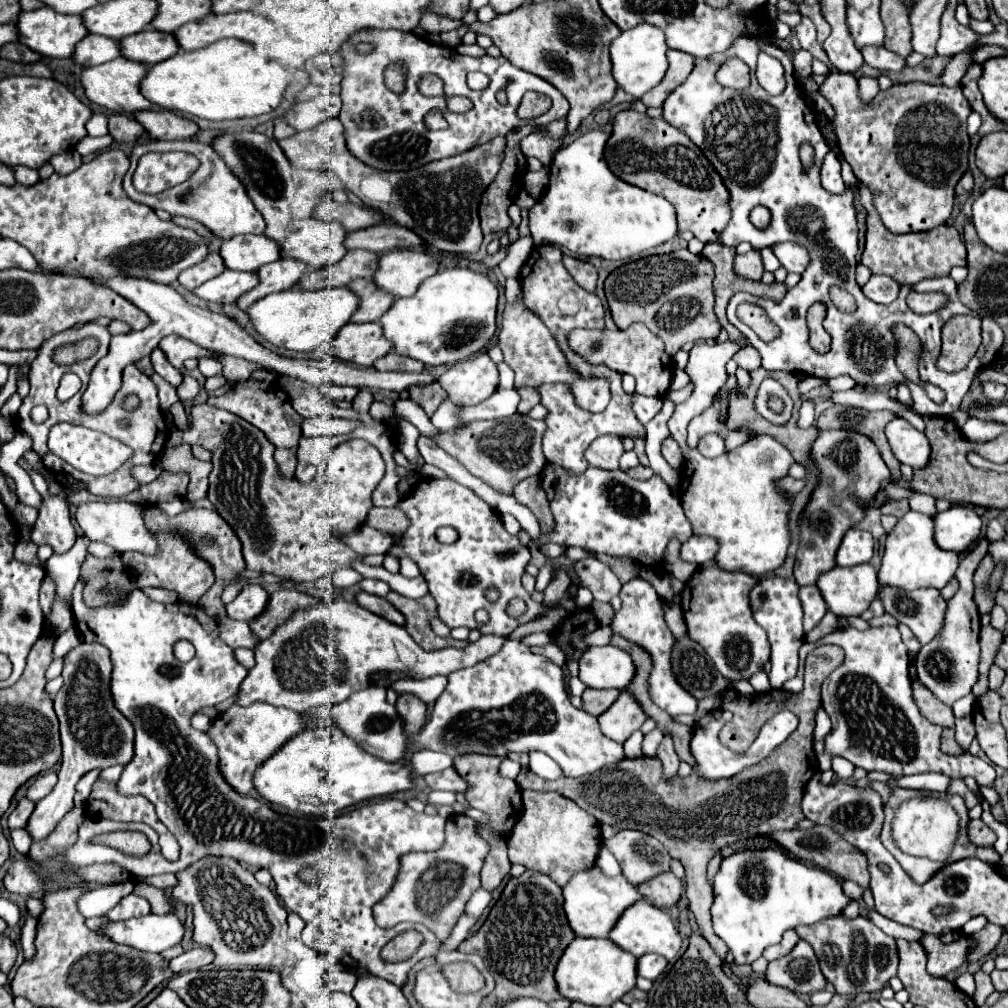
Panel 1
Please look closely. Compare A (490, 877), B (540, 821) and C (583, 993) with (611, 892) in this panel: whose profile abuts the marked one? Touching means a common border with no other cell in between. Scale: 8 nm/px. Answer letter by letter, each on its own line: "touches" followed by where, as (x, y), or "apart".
A: apart
B: touches (577, 871)
C: touches (592, 936)

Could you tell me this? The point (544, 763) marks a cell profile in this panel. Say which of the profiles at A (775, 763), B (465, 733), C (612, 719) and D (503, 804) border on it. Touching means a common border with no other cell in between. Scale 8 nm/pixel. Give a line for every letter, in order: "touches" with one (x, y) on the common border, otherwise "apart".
A: touches (543, 777)
B: touches (551, 758)
C: apart
D: apart

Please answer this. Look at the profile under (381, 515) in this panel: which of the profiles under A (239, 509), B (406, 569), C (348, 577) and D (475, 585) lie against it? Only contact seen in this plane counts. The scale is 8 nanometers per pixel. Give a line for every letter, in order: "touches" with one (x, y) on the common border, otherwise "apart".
A: touches (367, 514)
B: apart
C: apart
D: touches (407, 517)

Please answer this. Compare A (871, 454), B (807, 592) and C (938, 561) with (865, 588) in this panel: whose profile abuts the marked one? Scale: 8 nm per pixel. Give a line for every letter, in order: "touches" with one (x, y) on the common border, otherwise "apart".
A: touches (823, 573)
B: touches (823, 597)
C: touches (877, 578)

